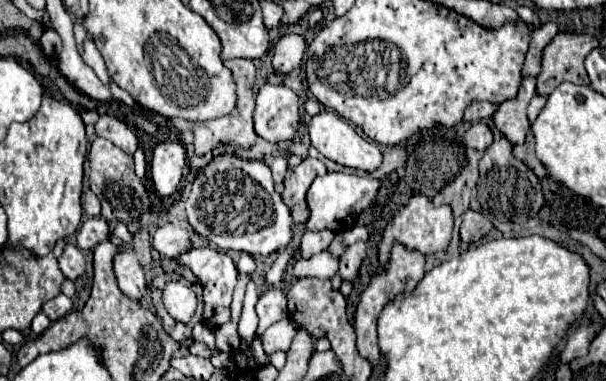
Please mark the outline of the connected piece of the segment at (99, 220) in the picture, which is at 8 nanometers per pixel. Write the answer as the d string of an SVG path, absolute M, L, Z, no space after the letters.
M89 217L77 231L79 249L95 249L101 241L111 241L113 245L121 245L123 241L111 233L109 223L103 217Z

